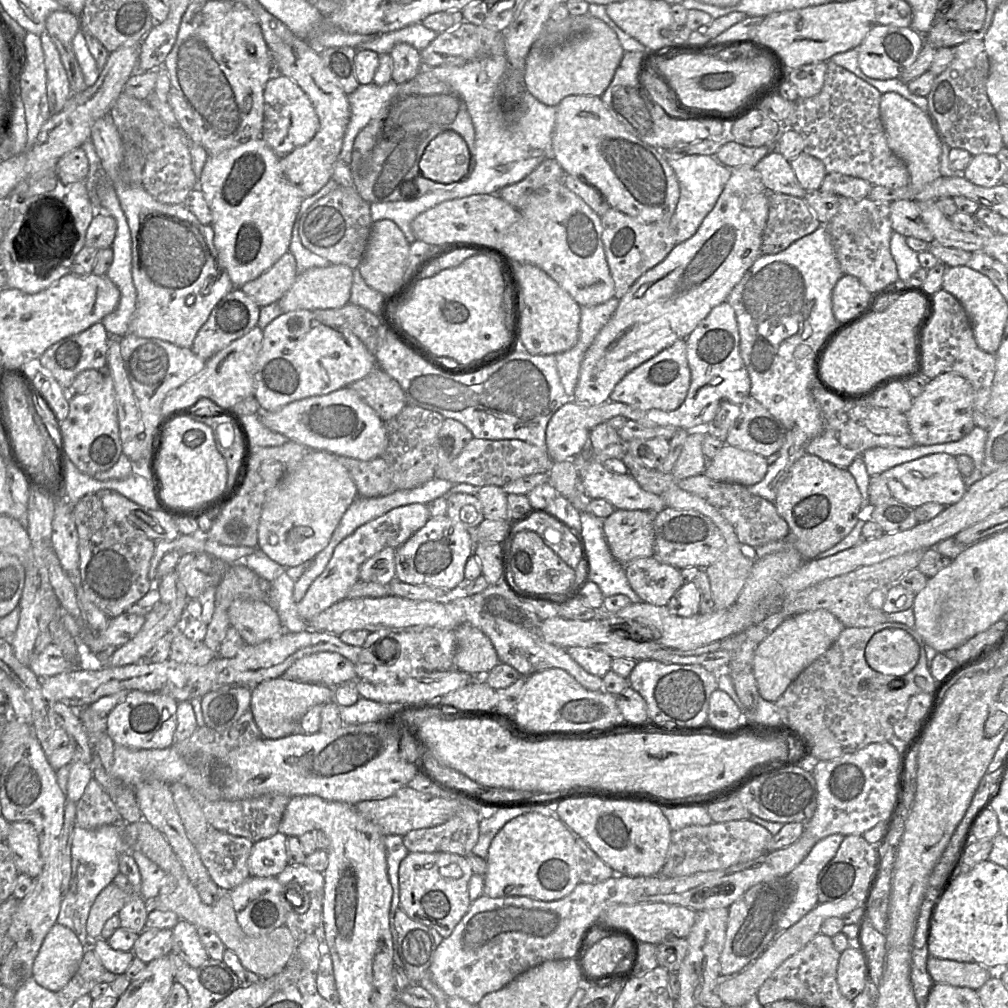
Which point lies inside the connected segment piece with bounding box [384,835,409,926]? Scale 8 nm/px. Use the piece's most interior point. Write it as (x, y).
(396, 851)

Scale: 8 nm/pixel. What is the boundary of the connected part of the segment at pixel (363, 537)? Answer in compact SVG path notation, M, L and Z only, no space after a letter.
M414 503L396 507L358 527L338 543L324 571L313 581L305 596L297 603L299 616L307 622L331 605L347 598L350 588L359 581L359 570L363 562L386 547L397 549L422 528L429 518L427 505Z

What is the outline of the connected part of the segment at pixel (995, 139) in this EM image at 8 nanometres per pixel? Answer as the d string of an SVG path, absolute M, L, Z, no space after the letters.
M969 40L953 47L954 58L948 68L934 80L927 95L928 110L950 148L967 150L972 156L979 154L997 155L1004 146L996 112L986 93L989 76L989 59L982 40Z

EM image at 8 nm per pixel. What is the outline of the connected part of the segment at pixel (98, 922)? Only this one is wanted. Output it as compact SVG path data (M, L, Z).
M114 882L108 884L96 897L87 920L87 934L92 941L101 938L108 919L124 907L134 894L120 889Z

